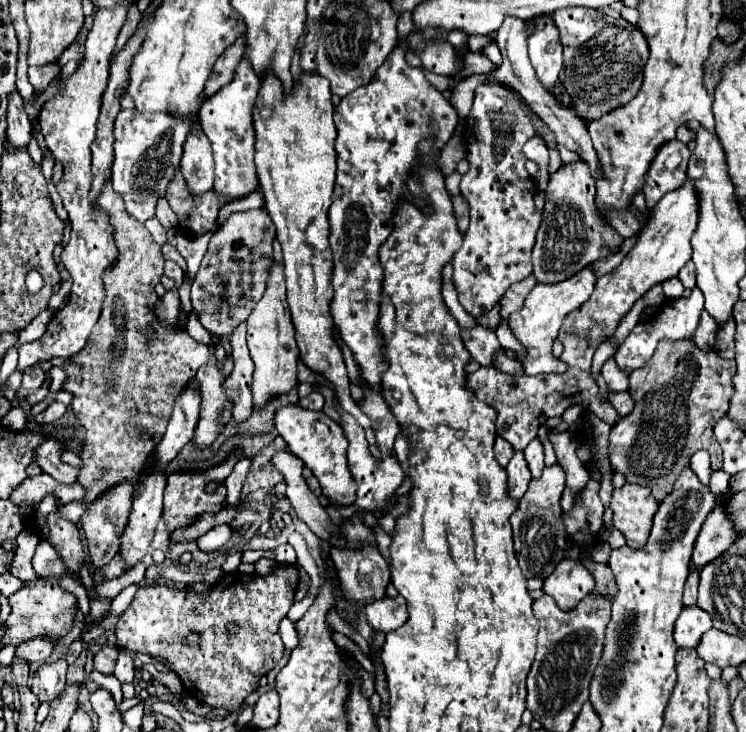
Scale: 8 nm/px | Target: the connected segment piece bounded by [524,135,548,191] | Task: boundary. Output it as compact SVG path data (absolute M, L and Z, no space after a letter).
M538 135L532 137L524 145L524 155L526 155L526 159L530 159L538 165L536 183L538 183L538 189L544 191L546 189L544 183L548 183L548 147L546 147L546 143Z

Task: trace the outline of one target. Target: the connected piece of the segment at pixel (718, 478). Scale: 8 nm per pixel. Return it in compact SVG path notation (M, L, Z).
M714 471L712 477L710 477L710 491L714 495L720 495L724 491L728 491L728 481L730 481L730 475L724 473L724 471Z

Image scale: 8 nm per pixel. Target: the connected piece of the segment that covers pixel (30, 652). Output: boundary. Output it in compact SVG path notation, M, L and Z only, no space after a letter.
M28 641L28 645L22 645L16 649L16 655L18 659L26 661L28 665L38 665L38 663L44 663L48 657L50 657L52 649L50 645L46 645L46 641Z

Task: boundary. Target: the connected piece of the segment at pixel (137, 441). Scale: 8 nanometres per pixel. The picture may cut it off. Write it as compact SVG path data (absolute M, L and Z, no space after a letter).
M106 181L102 187L102 193L98 197L98 205L108 211L112 227L116 229L116 245L120 251L118 261L106 271L104 275L104 287L106 287L106 299L102 307L102 315L98 323L92 329L92 335L86 343L86 347L72 357L72 363L64 367L68 373L68 383L66 391L74 395L72 401L72 411L80 419L80 423L86 429L86 443L82 447L80 459L82 459L82 469L78 483L86 487L86 499L84 501L94 501L96 495L106 491L110 485L116 485L120 481L130 481L134 483L140 475L140 471L146 465L146 459L150 457L152 449L158 445L162 439L166 425L172 417L172 409L176 403L176 397L182 393L182 389L194 379L196 371L210 361L210 349L198 341L194 341L186 331L166 327L158 321L154 313L154 305L158 301L158 295L154 293L156 283L160 283L162 277L162 267L164 275L174 279L174 287L180 289L184 273L174 261L166 261L162 257L160 245L152 239L144 223L136 221L126 213L122 197L112 189L112 183Z

